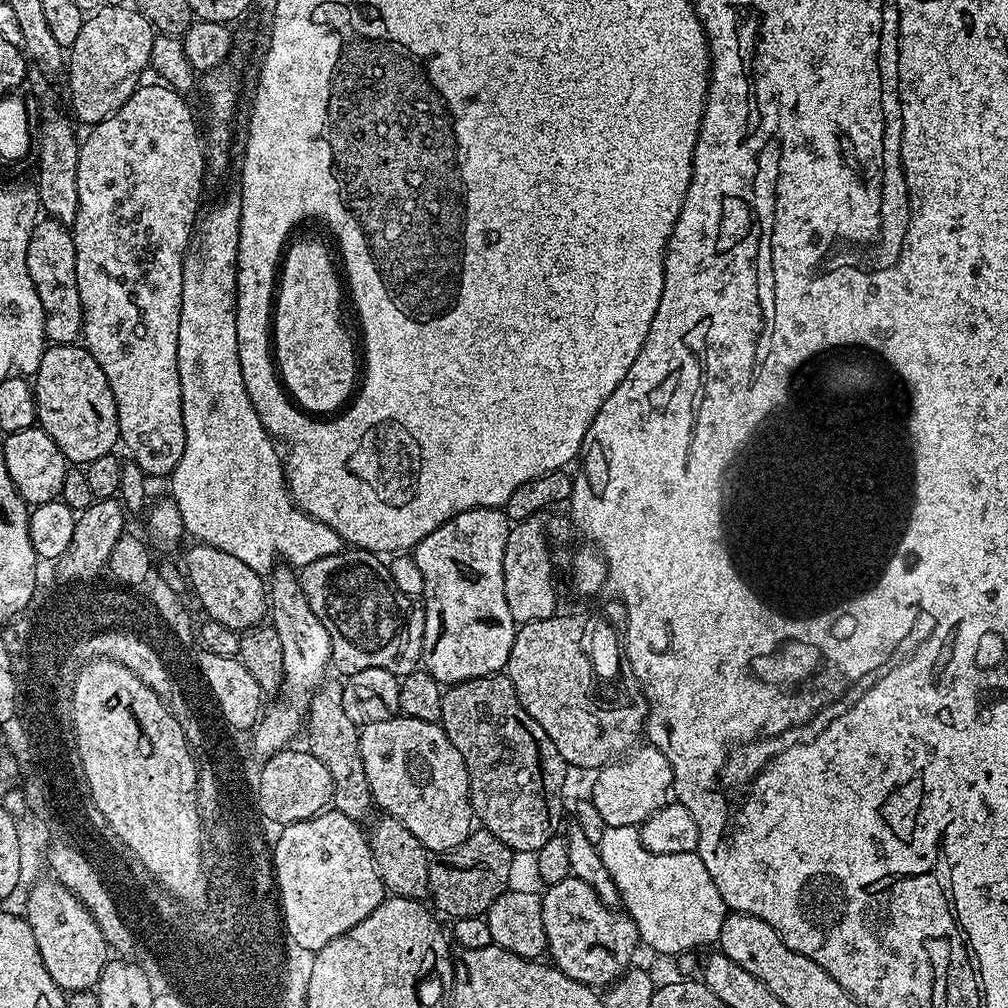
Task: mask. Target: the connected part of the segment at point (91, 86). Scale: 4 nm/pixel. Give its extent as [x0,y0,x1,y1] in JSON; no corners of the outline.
[66,4,154,126]

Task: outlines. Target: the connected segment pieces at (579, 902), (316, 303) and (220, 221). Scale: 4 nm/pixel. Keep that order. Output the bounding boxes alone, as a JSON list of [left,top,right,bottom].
[[541,875,640,988],[272,238,358,416],[170,195,345,574]]

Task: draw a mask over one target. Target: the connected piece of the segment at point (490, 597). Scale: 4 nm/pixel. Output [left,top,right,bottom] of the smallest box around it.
[414,508,518,686]

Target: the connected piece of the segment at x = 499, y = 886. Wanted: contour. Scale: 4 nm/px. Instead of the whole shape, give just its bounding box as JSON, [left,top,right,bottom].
[428,830,512,920]

